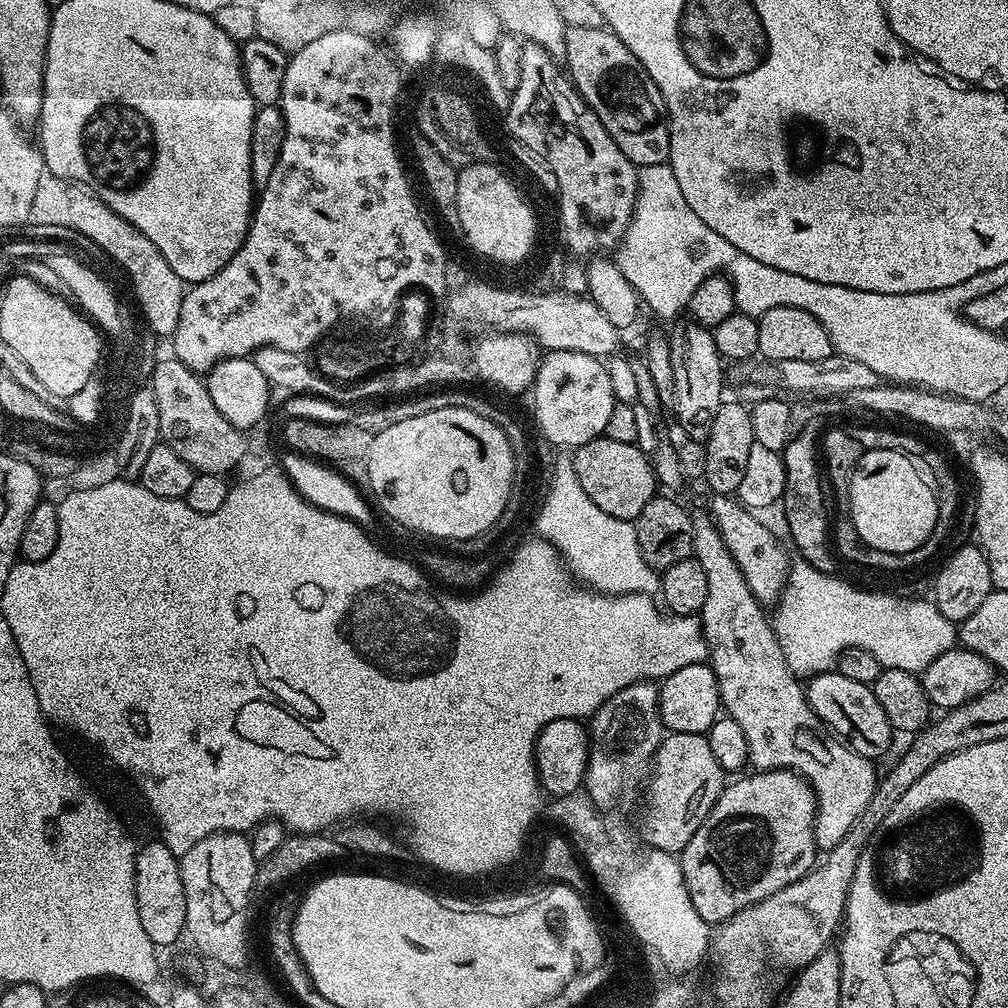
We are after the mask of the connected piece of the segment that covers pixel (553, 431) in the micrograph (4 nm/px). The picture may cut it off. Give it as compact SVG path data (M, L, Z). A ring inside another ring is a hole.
M549 351L540 361L530 395L536 403L536 424L552 444L575 450L604 435L606 422L618 406L608 365L603 359L581 352Z

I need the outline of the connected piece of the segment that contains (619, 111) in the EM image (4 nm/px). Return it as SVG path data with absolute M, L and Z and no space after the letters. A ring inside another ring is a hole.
M567 27L565 42L564 60L576 83L575 91L578 96L580 91L579 99L606 126L618 150L637 166L665 163L670 154L668 107L642 62L607 27Z

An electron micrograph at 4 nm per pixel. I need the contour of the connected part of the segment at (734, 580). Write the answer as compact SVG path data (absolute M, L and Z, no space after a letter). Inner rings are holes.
M708 514L692 516L692 556L706 573L706 606L702 606L698 619L704 630L704 641L708 643L708 660L716 675L723 711L734 722L738 722L738 726L742 726L742 734L746 734L748 764L756 770L789 768L791 772L803 776L816 796L814 838L817 849L827 850L838 846L838 842L846 838L850 826L854 826L858 814L862 814L862 810L870 806L870 798L874 798L878 783L878 771L872 765L875 763L869 757L859 756L839 739L804 732L805 685L798 679L797 673L788 667L776 632L772 629L769 613L764 613L765 605L751 592L742 570L726 548L722 535Z

